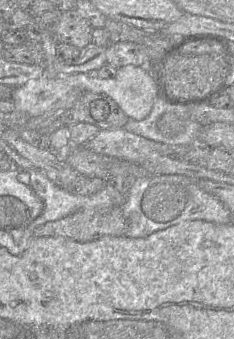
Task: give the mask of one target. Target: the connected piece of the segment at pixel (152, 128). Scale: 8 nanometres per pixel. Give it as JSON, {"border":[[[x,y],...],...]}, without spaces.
{"border":[[[158,97],[145,119],[138,121],[129,118],[124,126],[124,129],[136,135],[171,146],[190,146],[198,143],[202,128],[200,123],[191,119],[190,106],[173,105]]]}

